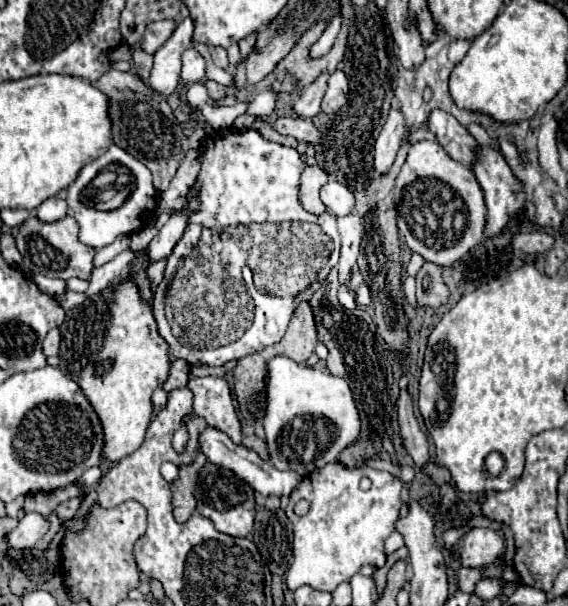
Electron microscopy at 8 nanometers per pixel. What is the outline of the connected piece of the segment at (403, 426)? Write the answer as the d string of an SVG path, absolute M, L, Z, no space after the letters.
M400 365L400 397L398 397L398 423L400 423L400 435L404 439L404 447L410 453L410 457L414 459L416 467L422 467L428 461L428 441L426 435L420 431L418 421L412 413L412 399L408 393L408 377L404 375L406 369L404 365Z

